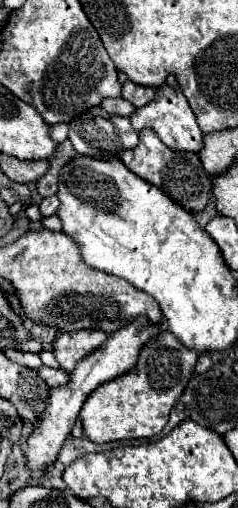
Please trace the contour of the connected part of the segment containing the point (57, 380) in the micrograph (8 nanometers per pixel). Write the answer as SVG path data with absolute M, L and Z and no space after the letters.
M42 366L42 368L38 370L38 376L42 376L42 380L44 380L44 382L46 382L50 388L62 388L62 386L66 386L66 384L70 382L68 372L64 372L62 368L54 370L54 368Z

